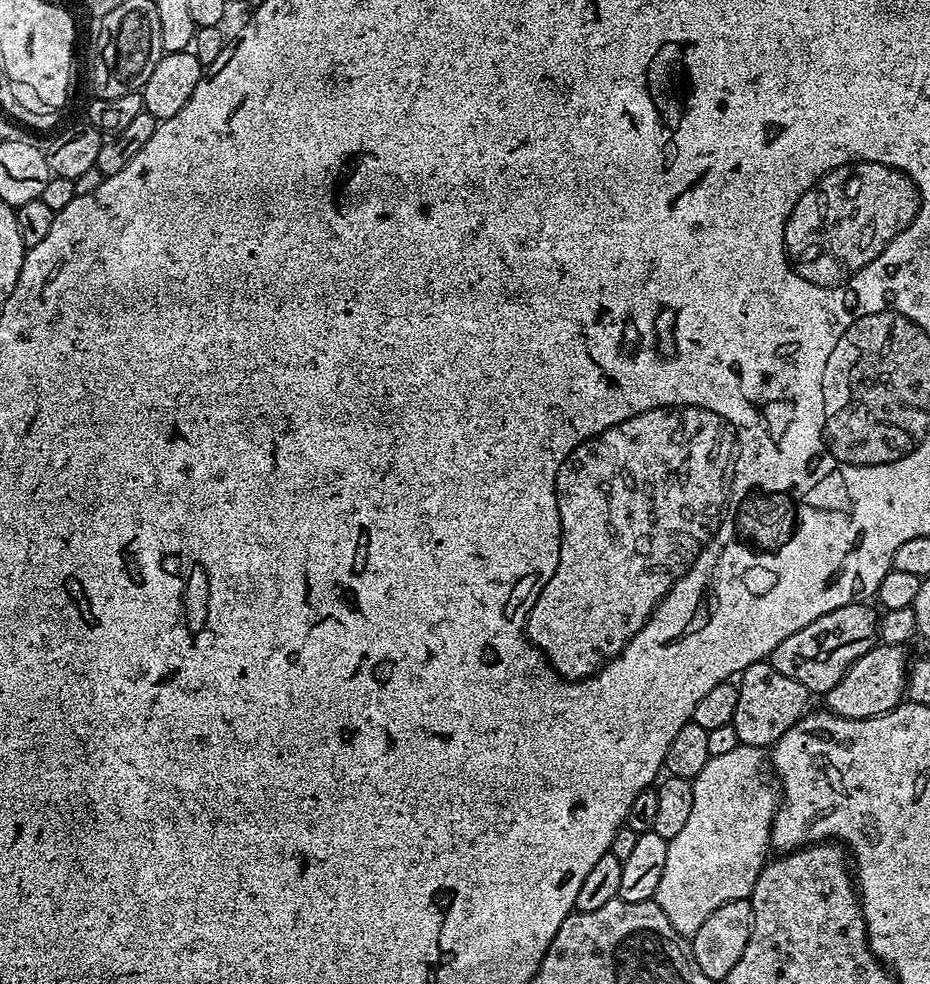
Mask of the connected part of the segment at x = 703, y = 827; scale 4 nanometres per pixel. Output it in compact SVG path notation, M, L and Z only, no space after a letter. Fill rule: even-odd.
M740 743L727 754L709 756L706 766L702 766L700 773L691 780L694 803L690 809L690 818L686 826L682 826L682 830L668 841L666 866L662 870L662 879L658 881L654 897L662 914L670 918L670 926L674 926L674 930L683 936L691 938L718 906L735 899L751 897L754 882L758 882L758 874L770 859L772 822L778 807L777 789L770 776L768 781L767 775L765 749Z

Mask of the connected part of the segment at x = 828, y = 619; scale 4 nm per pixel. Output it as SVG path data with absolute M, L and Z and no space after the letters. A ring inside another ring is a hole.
M853 602L838 606L838 610L822 614L822 618L810 622L810 626L802 626L798 634L790 634L790 638L786 638L786 642L779 644L772 652L770 662L774 670L786 674L786 678L802 682L809 693L827 694L838 682L838 678L842 678L844 671L877 643L877 609L867 608L864 604L867 603Z

